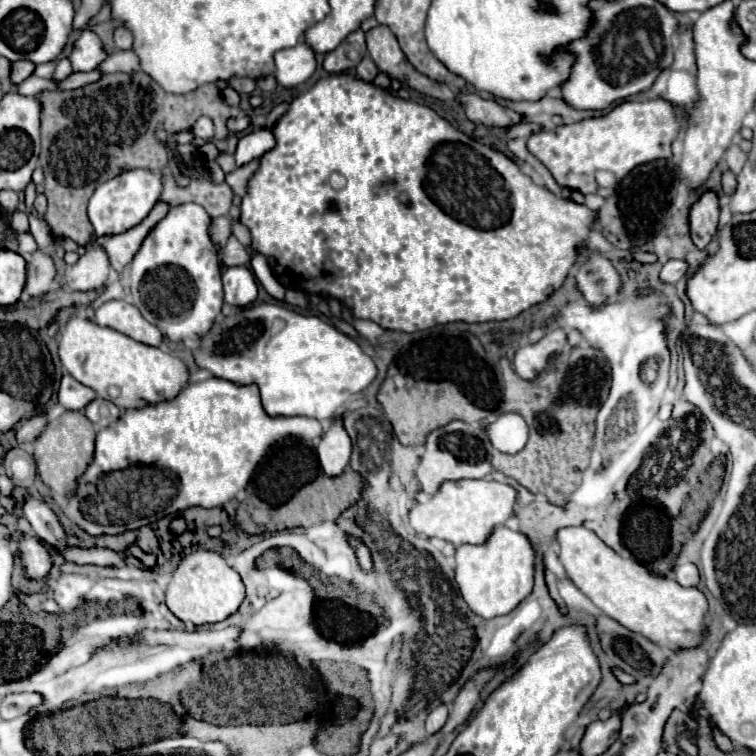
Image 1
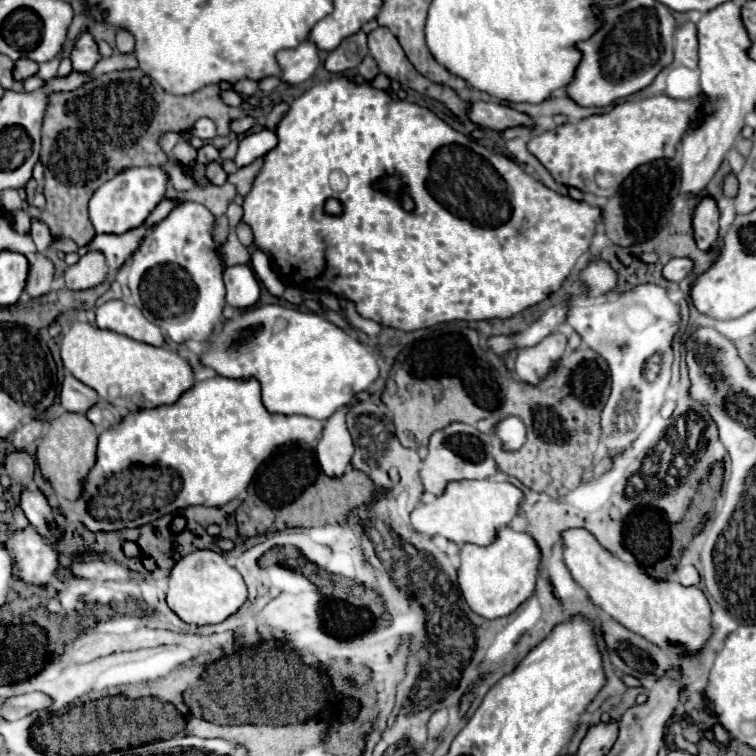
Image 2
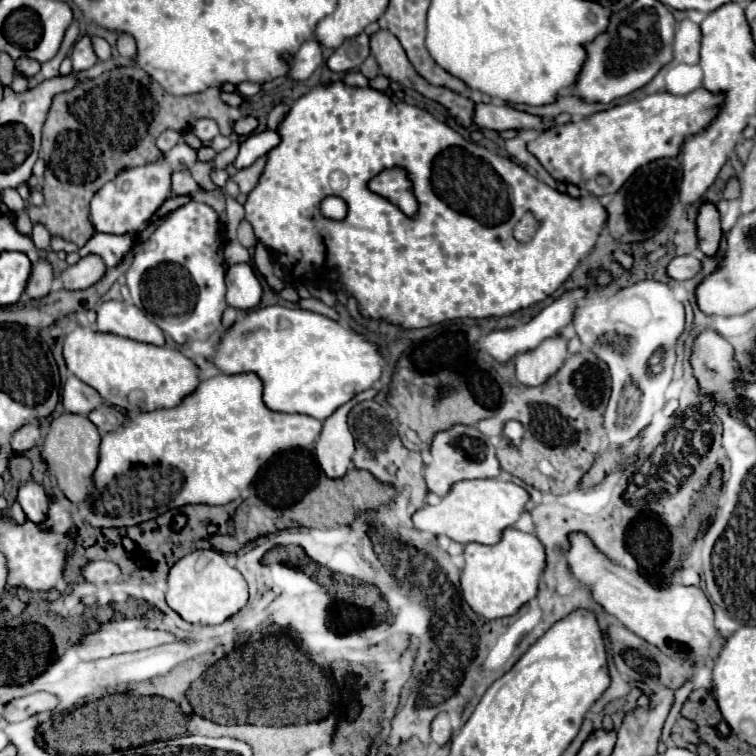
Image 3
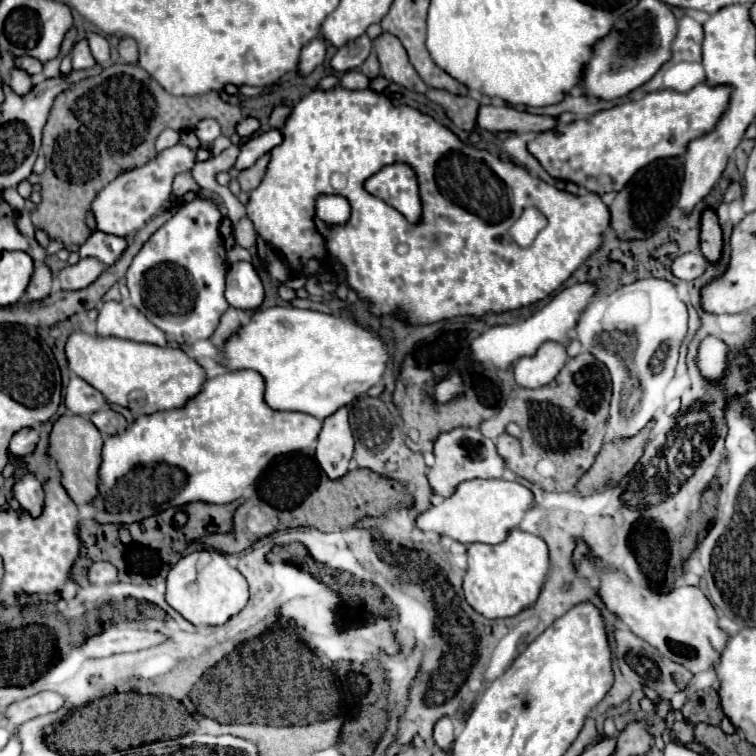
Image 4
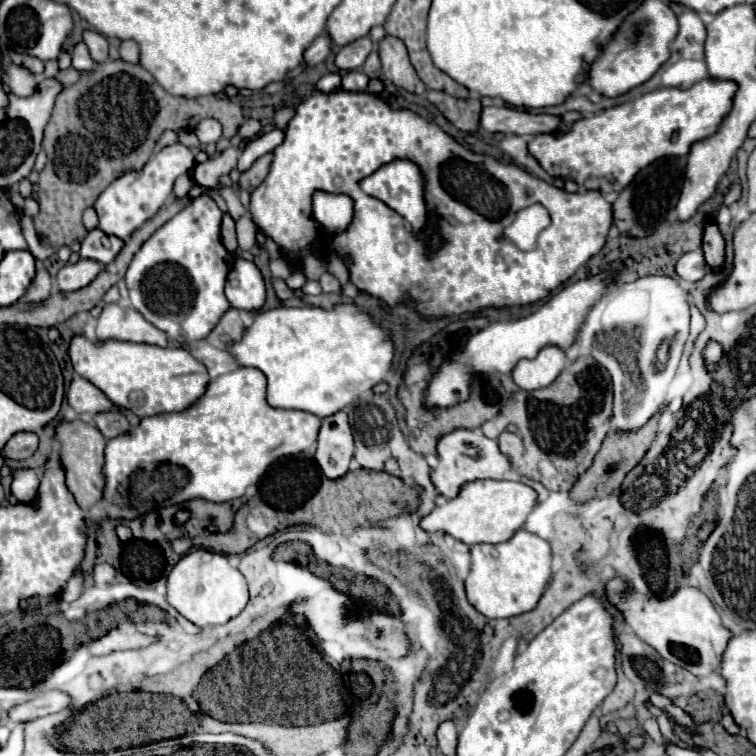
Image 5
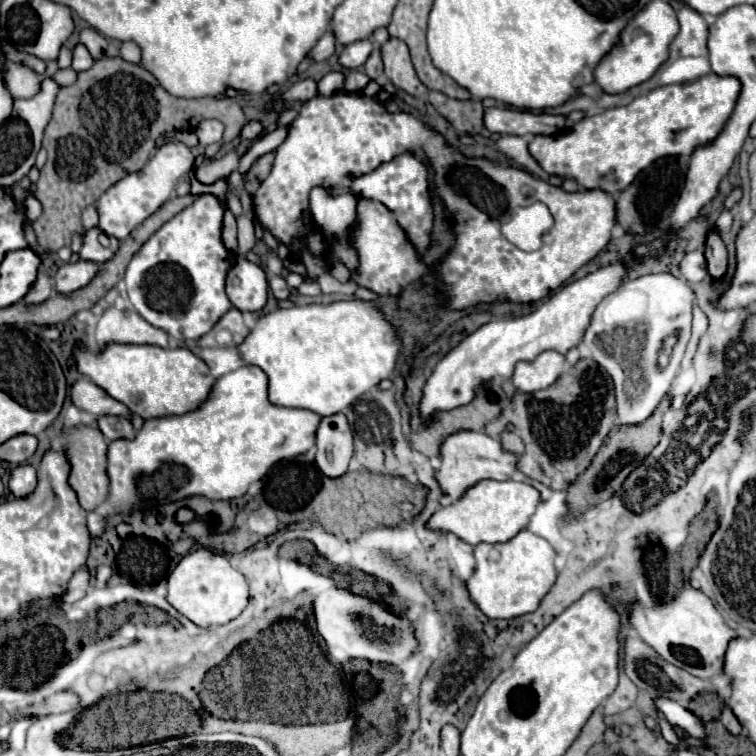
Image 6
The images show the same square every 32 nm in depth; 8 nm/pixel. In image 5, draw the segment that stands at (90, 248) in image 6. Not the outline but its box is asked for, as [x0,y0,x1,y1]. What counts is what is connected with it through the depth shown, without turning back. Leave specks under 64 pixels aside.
[79,228,122,264]

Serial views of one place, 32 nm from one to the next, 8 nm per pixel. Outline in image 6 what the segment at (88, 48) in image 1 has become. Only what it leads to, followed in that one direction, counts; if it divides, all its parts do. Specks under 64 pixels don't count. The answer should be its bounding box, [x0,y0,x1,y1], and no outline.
[72,44,94,72]

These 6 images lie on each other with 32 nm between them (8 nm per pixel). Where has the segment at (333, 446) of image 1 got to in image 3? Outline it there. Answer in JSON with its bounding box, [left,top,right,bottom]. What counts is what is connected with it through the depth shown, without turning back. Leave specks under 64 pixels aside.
[316,389,377,478]

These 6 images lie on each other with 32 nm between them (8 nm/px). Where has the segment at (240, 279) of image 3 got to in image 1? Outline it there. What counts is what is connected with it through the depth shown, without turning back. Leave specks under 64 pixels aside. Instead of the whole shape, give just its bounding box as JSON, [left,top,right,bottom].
[222,266,258,308]

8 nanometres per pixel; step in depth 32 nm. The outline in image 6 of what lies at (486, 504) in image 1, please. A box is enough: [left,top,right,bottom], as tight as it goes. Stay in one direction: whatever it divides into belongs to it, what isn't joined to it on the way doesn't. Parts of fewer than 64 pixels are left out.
[428,480,540,546]

